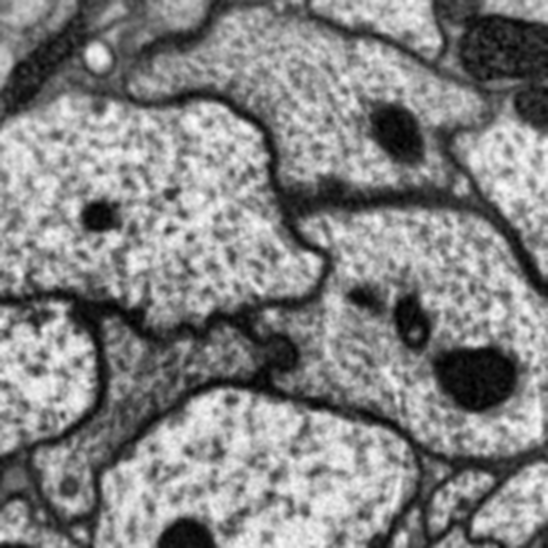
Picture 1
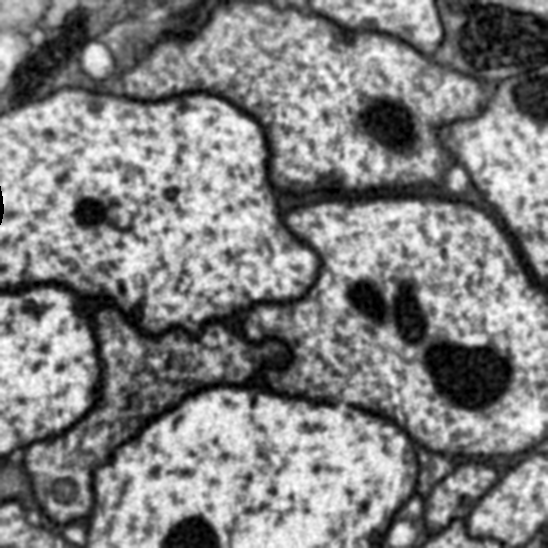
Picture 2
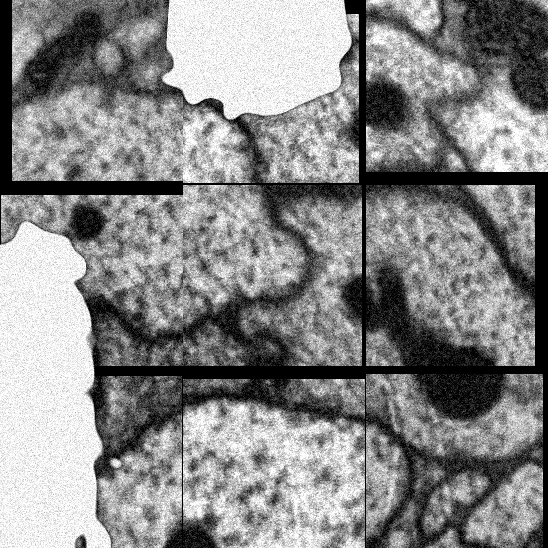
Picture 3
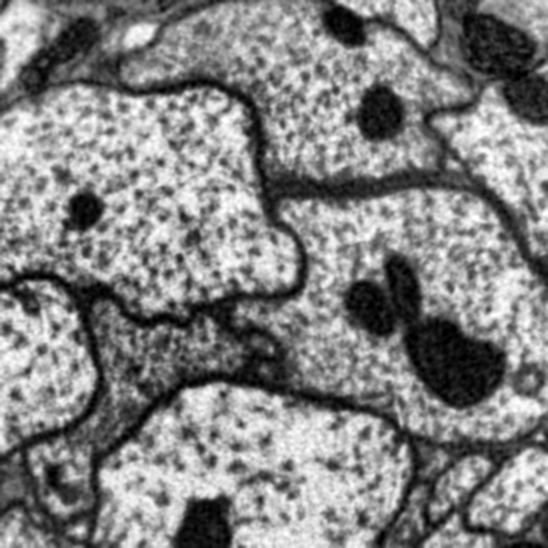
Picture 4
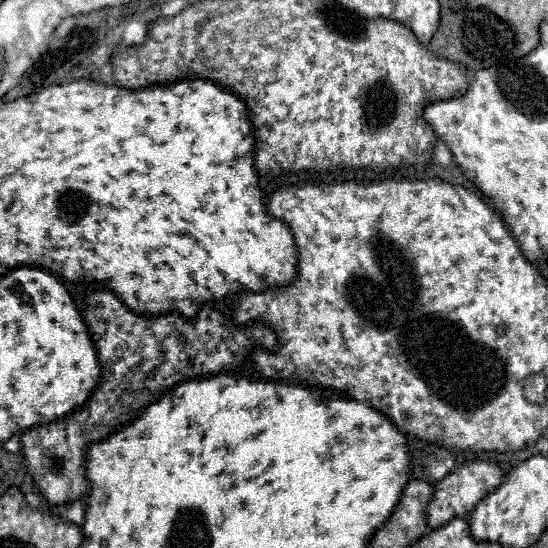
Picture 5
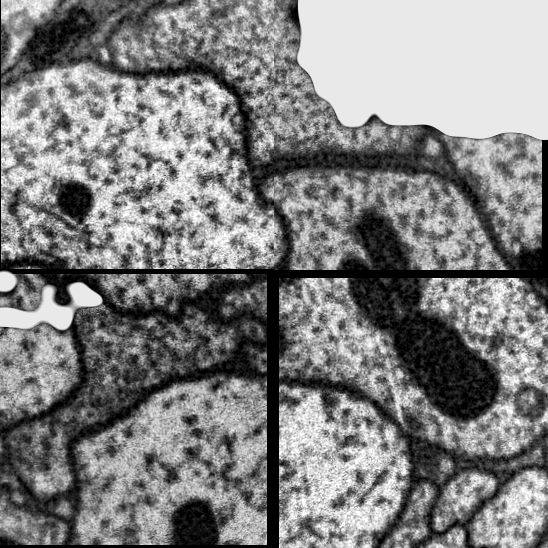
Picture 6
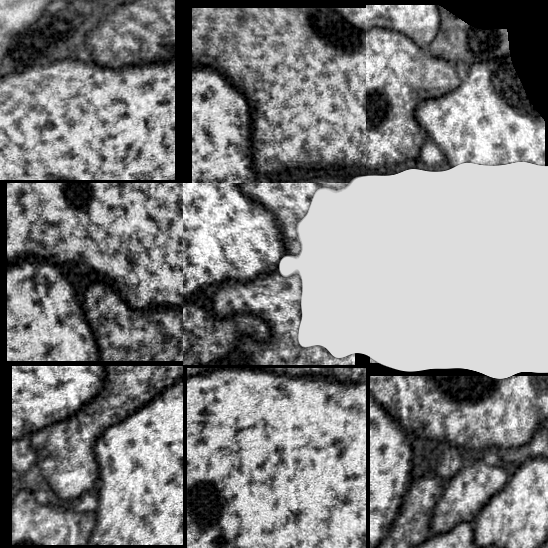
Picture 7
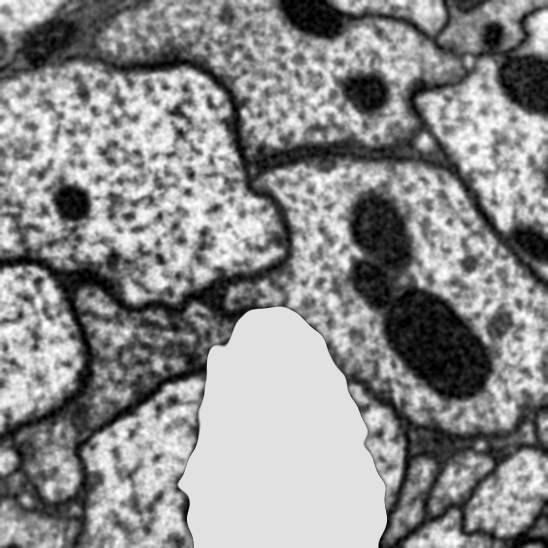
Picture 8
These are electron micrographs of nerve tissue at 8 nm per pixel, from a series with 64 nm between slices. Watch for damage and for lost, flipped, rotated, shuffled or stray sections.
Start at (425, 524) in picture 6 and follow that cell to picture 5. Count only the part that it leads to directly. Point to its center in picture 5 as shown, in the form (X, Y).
(408, 526)

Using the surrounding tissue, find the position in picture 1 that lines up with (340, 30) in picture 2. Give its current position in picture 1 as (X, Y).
(340, 31)

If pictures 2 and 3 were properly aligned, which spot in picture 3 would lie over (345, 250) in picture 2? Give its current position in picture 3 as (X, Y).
(341, 251)

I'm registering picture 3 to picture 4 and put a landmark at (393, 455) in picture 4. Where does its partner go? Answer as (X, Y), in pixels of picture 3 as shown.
(387, 461)

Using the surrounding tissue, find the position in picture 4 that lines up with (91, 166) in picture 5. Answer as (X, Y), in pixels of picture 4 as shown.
(98, 167)

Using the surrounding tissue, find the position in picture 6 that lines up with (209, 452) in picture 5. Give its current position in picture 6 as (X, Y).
(208, 451)

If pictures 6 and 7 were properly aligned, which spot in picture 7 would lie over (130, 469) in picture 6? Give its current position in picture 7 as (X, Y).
(151, 457)

